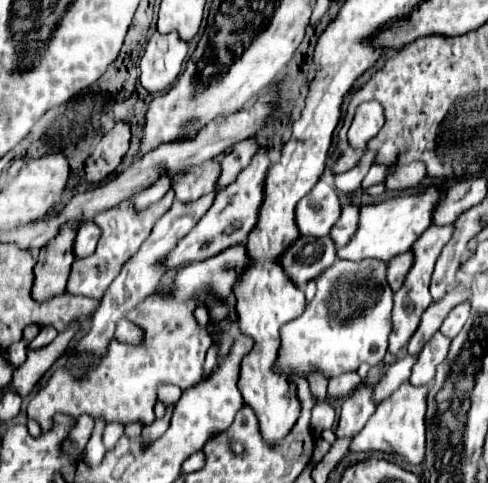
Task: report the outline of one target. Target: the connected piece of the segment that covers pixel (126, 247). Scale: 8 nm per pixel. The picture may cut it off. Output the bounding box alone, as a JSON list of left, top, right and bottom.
[68,190,174,298]

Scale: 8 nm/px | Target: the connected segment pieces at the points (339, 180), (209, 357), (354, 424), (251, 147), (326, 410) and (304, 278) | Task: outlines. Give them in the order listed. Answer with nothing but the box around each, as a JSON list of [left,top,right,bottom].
[[334,160,370,194],[204,342,219,377],[334,388,376,438],[216,138,258,192],[310,400,336,432],[280,236,336,286]]

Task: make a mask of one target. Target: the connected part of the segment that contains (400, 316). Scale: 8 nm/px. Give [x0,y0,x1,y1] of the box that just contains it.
[390,226,454,354]

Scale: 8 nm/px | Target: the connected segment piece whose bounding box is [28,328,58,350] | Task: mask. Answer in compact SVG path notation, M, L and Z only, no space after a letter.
M42 328L40 334L28 344L28 350L36 350L36 348L42 348L46 344L50 344L54 338L56 338L58 332L54 332L54 328Z

